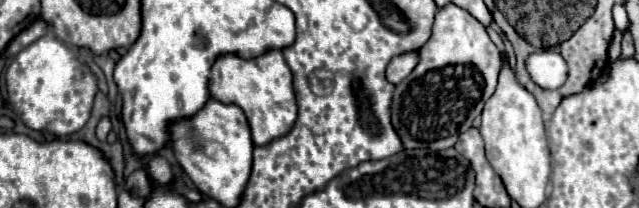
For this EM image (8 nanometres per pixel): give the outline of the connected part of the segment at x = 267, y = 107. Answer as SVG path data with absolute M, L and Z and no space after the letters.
M271 50L251 60L243 60L235 54L219 56L211 70L211 96L219 102L235 104L245 112L255 146L267 146L275 138L289 134L289 130L297 120L293 74L281 50Z

